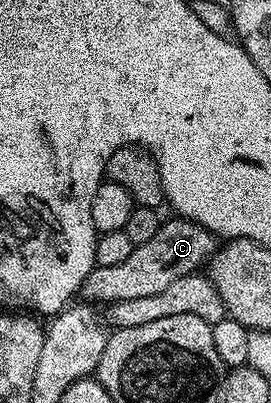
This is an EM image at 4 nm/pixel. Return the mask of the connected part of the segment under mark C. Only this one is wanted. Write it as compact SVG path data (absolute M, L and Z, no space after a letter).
M179 215L171 219L173 221L165 220L161 224L158 235L154 235L154 239L135 246L130 251L129 257L122 263L118 263L118 267L96 265L84 280L79 296L88 303L97 303L96 301L115 303L142 299L146 295L158 295L158 291L170 287L170 283L175 283L177 279L188 277L192 273L200 273L217 251L216 234L198 223L184 220Z

